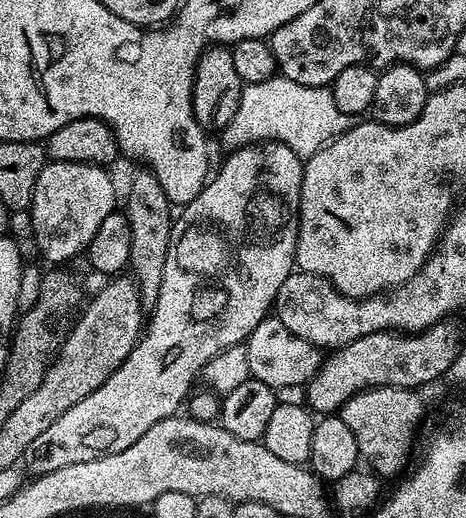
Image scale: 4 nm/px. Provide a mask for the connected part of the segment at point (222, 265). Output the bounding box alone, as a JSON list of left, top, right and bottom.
[22,142,304,476]

